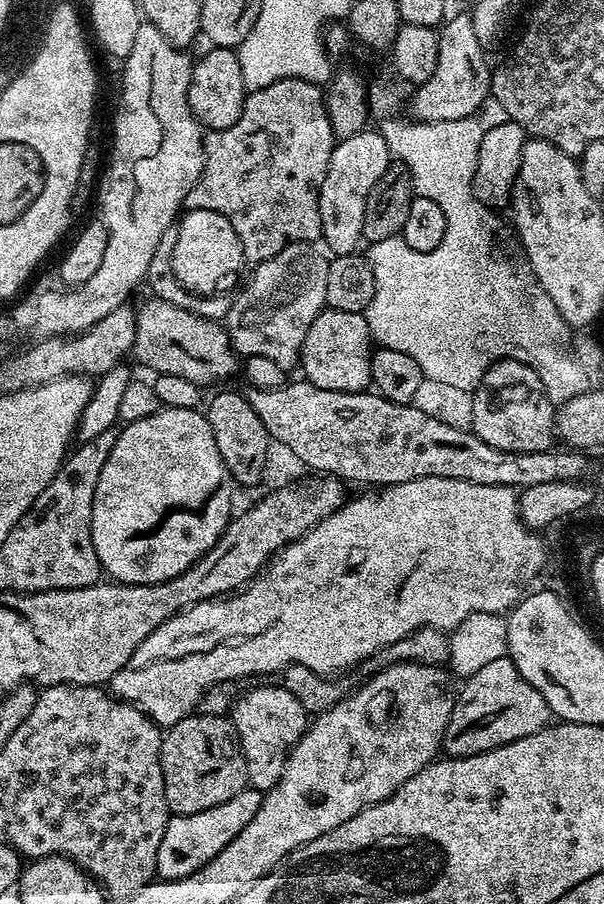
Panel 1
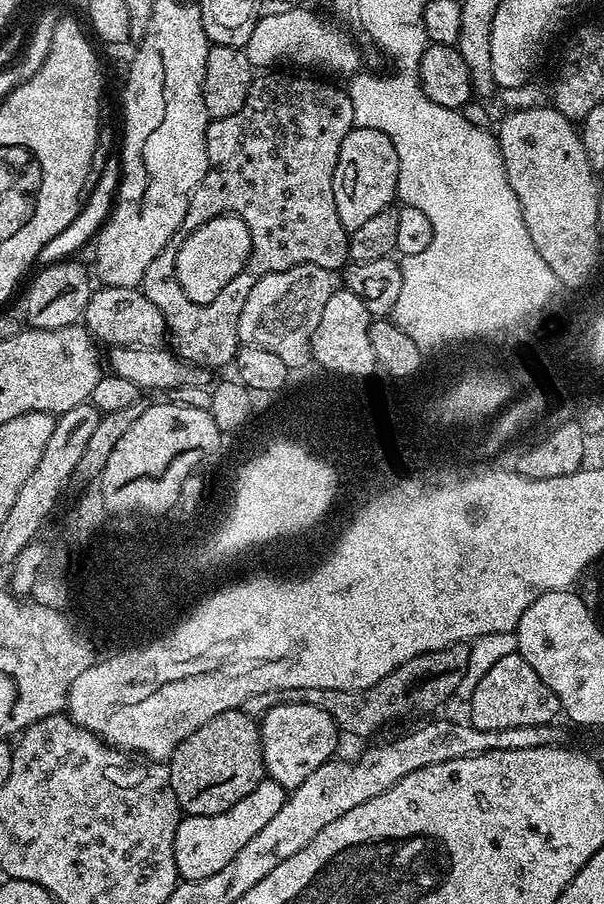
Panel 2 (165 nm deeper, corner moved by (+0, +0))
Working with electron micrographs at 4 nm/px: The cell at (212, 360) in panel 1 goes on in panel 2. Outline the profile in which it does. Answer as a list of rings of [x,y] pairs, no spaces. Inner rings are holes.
[[[97,287],[85,308],[82,324],[101,345],[104,343],[121,348],[158,348],[166,340],[164,316],[139,287]]]

